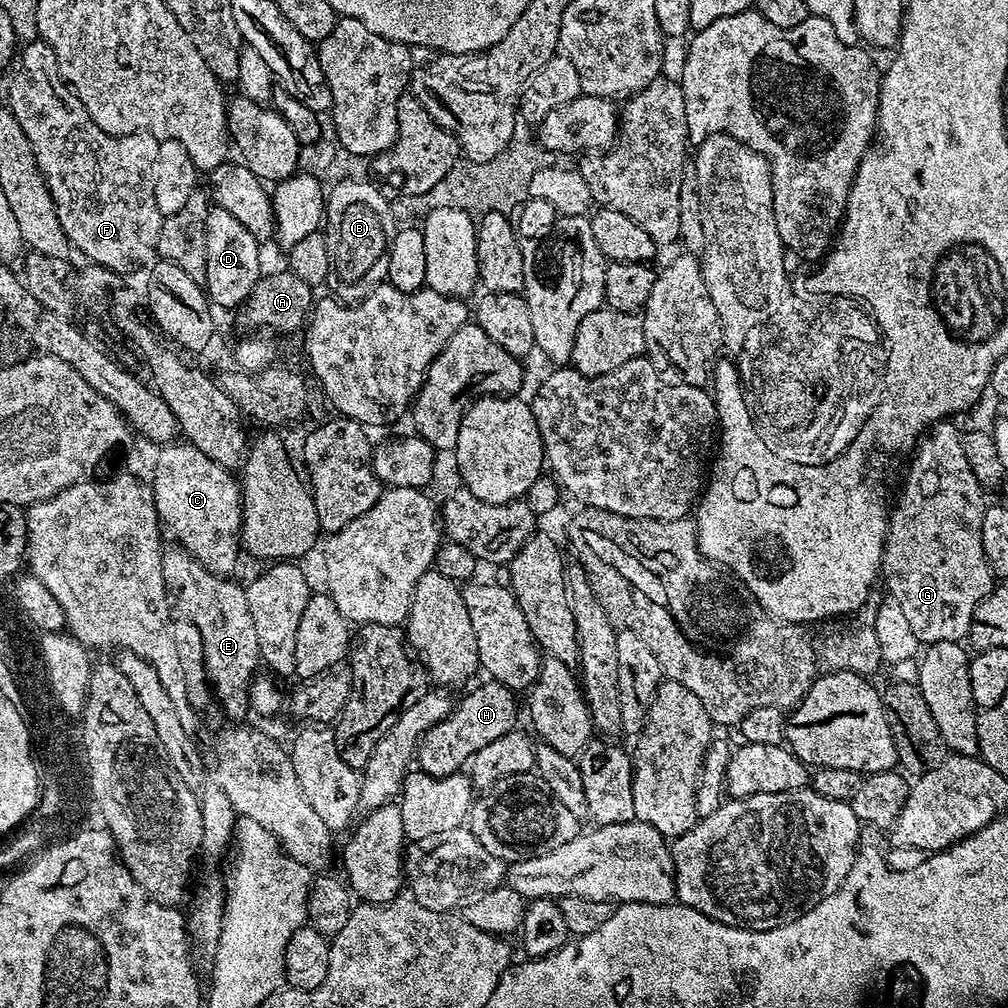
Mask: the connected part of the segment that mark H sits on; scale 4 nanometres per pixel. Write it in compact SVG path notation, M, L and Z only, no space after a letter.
M488 678L485 681L485 684L478 685L473 692L466 693L461 700L458 700L445 720L424 732L414 757L419 771L431 776L449 776L461 771L476 757L478 750L482 750L482 746L494 742L494 738L502 738L502 734L517 727L517 693L497 680Z

